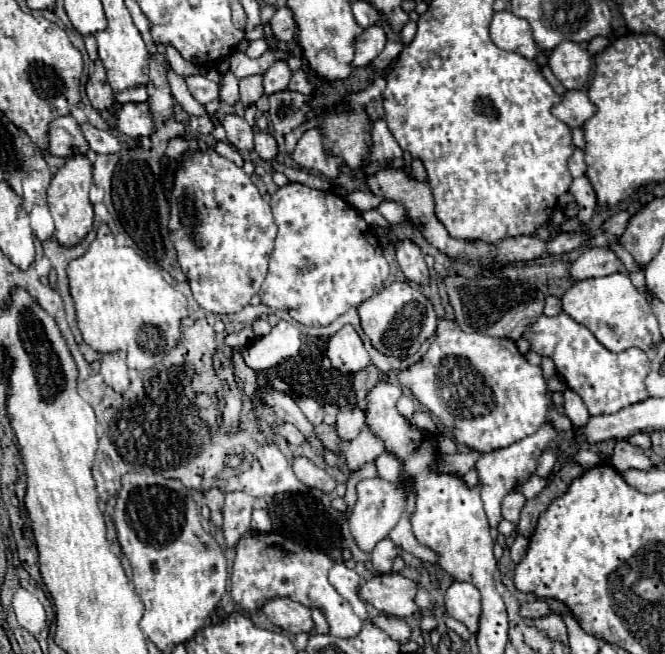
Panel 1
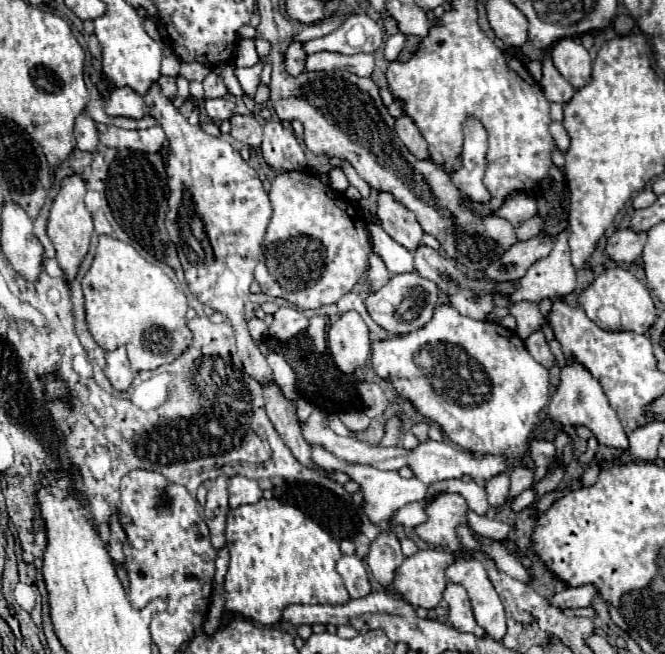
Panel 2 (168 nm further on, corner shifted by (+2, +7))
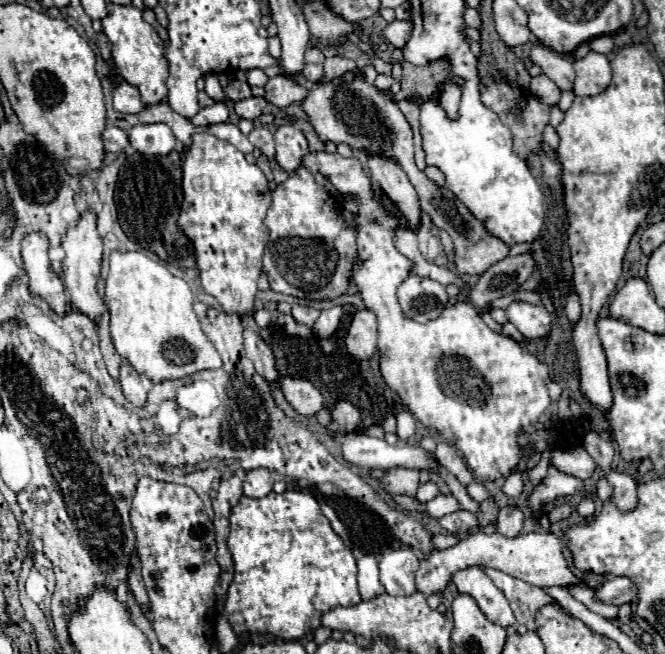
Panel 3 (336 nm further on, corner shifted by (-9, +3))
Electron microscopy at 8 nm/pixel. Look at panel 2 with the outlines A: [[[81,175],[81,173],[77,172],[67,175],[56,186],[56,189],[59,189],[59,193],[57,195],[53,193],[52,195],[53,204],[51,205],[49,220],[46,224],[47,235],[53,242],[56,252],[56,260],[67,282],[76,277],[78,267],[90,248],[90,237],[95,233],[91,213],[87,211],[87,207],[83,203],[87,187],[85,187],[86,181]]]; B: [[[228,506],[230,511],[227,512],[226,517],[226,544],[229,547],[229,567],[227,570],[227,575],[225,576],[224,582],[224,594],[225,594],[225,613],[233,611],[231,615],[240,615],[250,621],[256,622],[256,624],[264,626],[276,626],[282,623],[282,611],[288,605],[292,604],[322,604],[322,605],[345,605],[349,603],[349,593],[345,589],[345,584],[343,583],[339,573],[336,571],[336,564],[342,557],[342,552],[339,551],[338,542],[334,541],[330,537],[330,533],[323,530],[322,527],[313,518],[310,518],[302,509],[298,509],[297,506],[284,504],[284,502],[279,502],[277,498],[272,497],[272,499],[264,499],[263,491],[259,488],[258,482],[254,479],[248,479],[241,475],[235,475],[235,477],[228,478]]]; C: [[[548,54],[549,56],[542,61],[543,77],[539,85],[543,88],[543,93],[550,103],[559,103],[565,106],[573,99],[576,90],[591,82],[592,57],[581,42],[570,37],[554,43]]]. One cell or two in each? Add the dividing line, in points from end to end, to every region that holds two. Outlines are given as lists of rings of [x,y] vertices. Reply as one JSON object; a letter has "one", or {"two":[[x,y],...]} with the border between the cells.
{"A":"one","B":{"two":[[262,498],[255,502],[241,504],[230,509]]},"C":{"two":[[549,56],[554,67],[576,89]]}}

